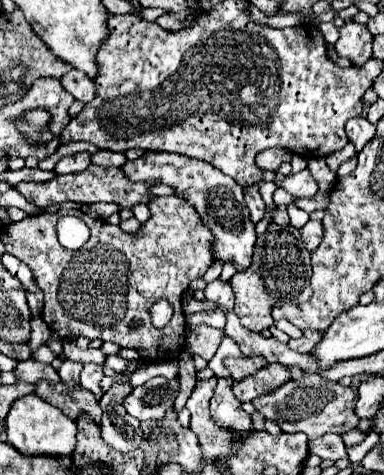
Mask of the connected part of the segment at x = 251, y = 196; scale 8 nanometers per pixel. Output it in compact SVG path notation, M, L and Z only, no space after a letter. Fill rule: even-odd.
M249 186L245 190L245 200L247 200L247 206L249 206L249 212L251 212L251 220L253 222L259 222L265 212L267 212L267 206L259 194L259 186Z

